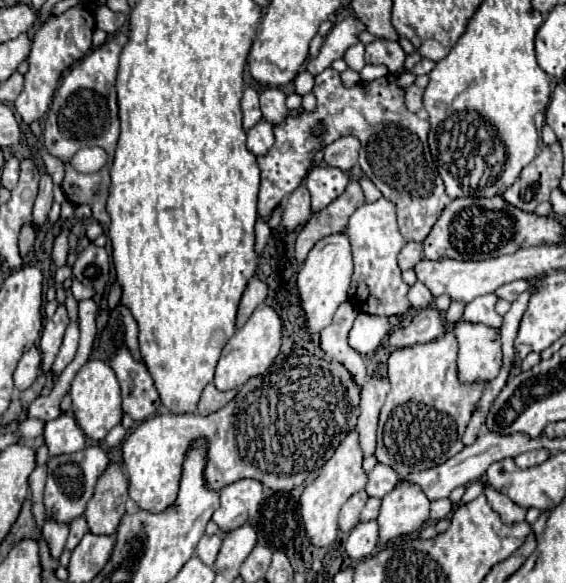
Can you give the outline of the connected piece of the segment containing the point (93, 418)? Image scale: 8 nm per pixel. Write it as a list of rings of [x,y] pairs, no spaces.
[[[89,360],[75,376],[71,384],[71,398],[73,398],[73,414],[81,430],[91,440],[103,440],[107,432],[121,422],[121,390],[115,372],[103,360]]]

